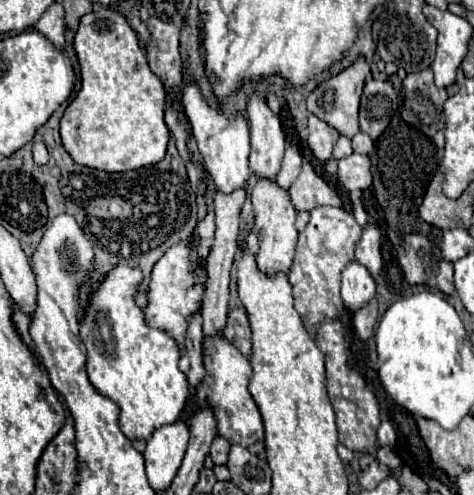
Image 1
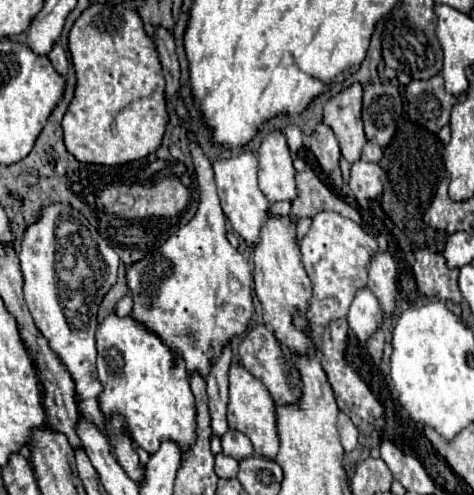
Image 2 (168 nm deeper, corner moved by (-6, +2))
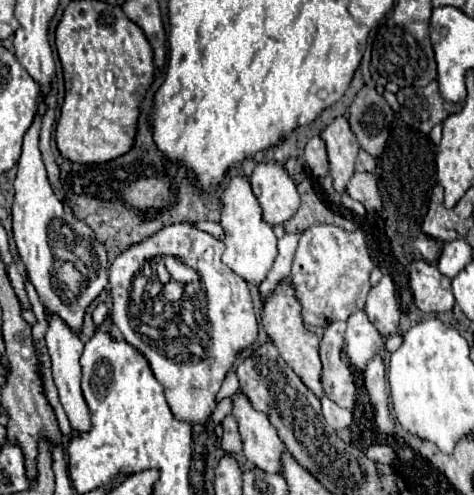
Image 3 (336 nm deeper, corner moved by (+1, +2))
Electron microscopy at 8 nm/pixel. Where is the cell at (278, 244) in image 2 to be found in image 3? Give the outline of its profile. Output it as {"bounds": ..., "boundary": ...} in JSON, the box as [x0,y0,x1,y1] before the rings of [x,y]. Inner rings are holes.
{"bounds":[262,279,324,397],"boundary":[[[286,279],[286,283],[280,283],[276,287],[276,291],[272,293],[272,297],[268,299],[268,303],[264,305],[262,311],[262,323],[266,327],[266,333],[270,335],[270,339],[274,341],[274,345],[278,347],[282,359],[288,363],[288,367],[294,369],[294,373],[304,381],[304,385],[316,395],[322,397],[324,389],[322,389],[322,379],[320,379],[320,371],[322,371],[322,363],[318,357],[318,345],[320,339],[306,331],[302,317],[300,317],[300,303],[294,297],[294,287],[290,283],[290,279]]]}

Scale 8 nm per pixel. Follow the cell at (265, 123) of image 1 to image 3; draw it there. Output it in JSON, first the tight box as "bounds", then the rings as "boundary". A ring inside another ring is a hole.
{"bounds":[250,161,300,225],"boundary":[[[276,161],[256,165],[250,183],[268,225],[284,225],[298,211],[300,197],[296,185]]]}

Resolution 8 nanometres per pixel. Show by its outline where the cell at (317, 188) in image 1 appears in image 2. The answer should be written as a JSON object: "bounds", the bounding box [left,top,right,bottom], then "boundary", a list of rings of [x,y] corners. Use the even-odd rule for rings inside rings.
{"bounds":[289,169,361,223],"boundary":[[[311,169],[297,173],[295,183],[297,183],[297,197],[291,201],[291,213],[289,213],[293,221],[299,221],[301,217],[313,217],[319,211],[335,211],[343,217],[353,219],[355,223],[361,223],[359,211],[347,205],[335,193],[331,193],[331,189]]]}

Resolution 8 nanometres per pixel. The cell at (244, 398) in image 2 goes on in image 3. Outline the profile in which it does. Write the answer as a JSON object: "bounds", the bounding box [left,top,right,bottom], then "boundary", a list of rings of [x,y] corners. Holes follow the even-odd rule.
{"bounds":[232,393,284,473],"boundary":[[[242,393],[234,395],[232,415],[240,427],[246,459],[266,473],[282,473],[280,457],[284,453],[284,443],[268,417],[256,411]]]}

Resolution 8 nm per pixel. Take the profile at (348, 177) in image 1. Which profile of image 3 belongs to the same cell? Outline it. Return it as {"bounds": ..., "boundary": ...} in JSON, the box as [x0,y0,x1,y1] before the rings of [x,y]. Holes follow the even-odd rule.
{"bounds":[346,173,382,211],"boundary":[[[354,173],[346,191],[352,199],[360,201],[366,207],[366,211],[380,211],[382,199],[378,193],[376,177],[372,173]]]}

